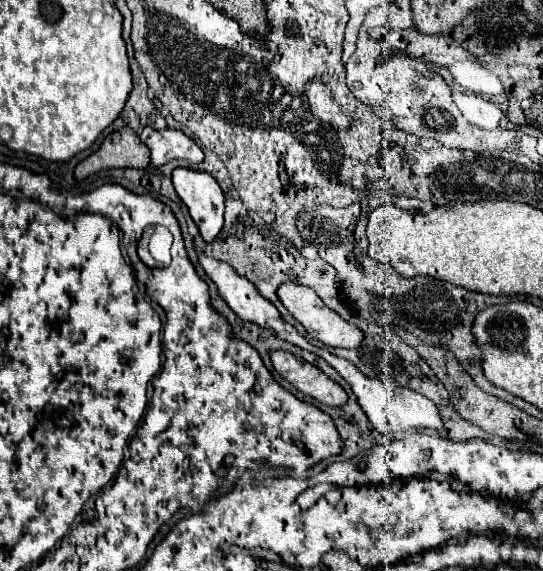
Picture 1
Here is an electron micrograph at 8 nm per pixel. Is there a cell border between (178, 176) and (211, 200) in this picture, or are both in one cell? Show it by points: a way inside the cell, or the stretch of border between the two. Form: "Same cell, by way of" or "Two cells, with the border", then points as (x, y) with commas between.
Same cell, by way of (197, 185)

